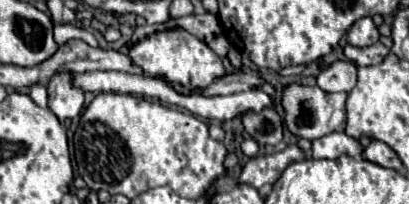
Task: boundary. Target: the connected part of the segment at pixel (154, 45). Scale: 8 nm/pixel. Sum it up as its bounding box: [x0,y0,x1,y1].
[129,28,225,88]

